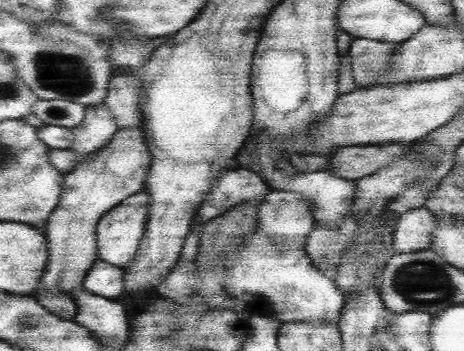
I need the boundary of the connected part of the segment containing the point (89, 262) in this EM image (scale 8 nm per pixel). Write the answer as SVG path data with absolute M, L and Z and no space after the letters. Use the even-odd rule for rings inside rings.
M122 129L112 141L94 157L78 163L62 183L60 203L54 215L46 223L48 239L48 265L38 287L30 293L34 299L42 293L68 295L72 289L82 289L84 277L94 267L96 259L96 225L100 219L126 201L134 193L142 193L146 187L146 175L150 173L152 157L146 147L146 135L142 129Z

